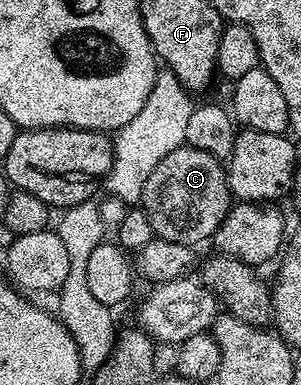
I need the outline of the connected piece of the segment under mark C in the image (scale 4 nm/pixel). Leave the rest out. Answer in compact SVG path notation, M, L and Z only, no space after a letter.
M186 146L173 150L173 154L165 154L165 158L157 162L157 170L153 170L153 174L149 174L149 182L145 182L141 201L143 213L149 218L158 239L192 246L203 244L206 240L208 243L232 206L233 197L231 187L227 185L224 161L213 154L205 154L205 150Z

